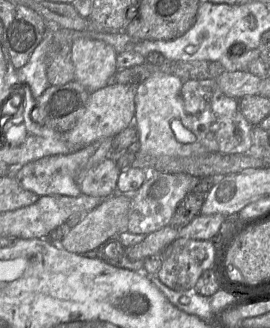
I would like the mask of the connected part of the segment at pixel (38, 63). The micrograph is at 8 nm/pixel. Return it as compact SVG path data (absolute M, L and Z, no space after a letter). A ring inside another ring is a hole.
M47 23L47 31L32 52L27 63L16 70L17 77L21 83L26 84L35 99L38 99L50 85L46 74L46 53L52 43L52 29Z

